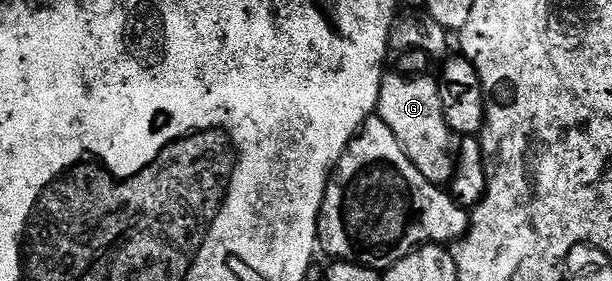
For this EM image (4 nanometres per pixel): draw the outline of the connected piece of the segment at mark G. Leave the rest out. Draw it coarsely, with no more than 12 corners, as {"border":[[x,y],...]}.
{"border":[[386,71],[376,115],[427,182],[448,185],[455,134],[432,75]]}

